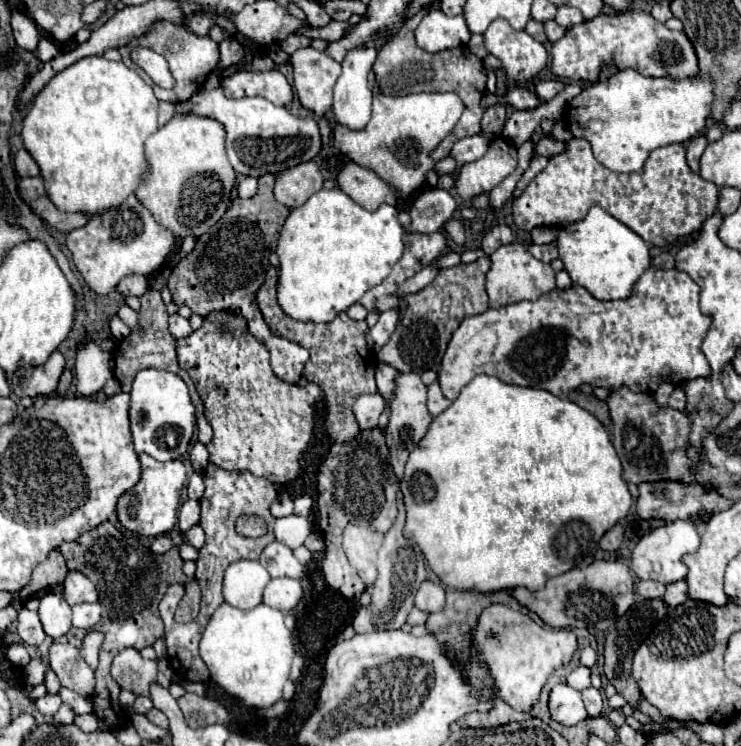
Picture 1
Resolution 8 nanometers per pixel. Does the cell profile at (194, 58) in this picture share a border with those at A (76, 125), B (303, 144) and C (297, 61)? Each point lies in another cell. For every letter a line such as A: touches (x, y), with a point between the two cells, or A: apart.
A: touches (154, 92)
B: touches (190, 96)
C: apart

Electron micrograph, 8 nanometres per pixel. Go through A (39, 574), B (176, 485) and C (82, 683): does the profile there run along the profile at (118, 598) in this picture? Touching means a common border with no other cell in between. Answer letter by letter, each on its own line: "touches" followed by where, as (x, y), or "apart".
A: touches (61, 554)
B: touches (142, 537)
C: touches (94, 684)

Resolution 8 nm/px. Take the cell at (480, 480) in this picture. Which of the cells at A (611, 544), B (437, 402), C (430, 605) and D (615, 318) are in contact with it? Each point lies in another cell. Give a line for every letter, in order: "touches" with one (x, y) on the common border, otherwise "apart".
A: touches (606, 532)
B: touches (442, 410)
C: touches (440, 583)
D: touches (510, 383)

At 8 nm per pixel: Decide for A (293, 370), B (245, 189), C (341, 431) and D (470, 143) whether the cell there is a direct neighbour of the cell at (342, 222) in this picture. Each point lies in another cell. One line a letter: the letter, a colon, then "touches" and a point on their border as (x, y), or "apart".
A: touches (280, 229)
B: apart
C: touches (293, 318)
D: apart

